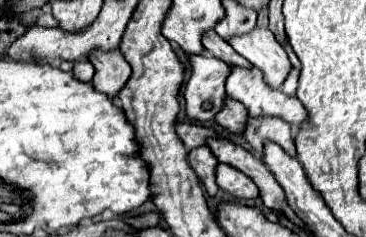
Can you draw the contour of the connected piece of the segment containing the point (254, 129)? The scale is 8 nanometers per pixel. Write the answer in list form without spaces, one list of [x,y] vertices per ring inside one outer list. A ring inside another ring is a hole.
[[[249,117],[247,127],[245,127],[245,137],[249,145],[255,149],[255,153],[259,153],[261,159],[263,159],[263,149],[267,141],[281,145],[291,157],[297,155],[291,125],[281,121],[279,117],[259,117],[259,119]]]

